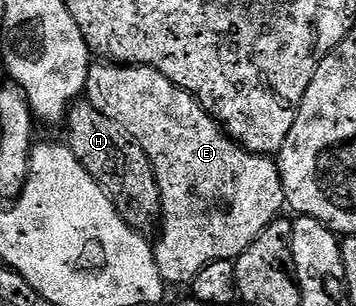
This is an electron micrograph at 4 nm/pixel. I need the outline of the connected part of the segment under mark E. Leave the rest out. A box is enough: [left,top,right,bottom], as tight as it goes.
[87,64,285,286]

